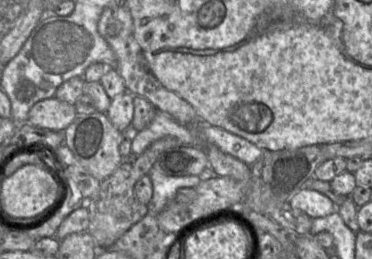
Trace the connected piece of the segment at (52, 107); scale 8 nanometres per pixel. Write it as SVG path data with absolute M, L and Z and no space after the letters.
M54 96L35 103L29 111L27 122L43 129L65 131L77 115L74 104Z

